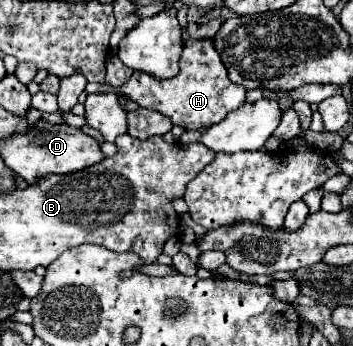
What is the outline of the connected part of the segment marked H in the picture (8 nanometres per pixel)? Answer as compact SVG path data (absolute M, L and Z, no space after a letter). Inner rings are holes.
M191 39L189 43L185 43L183 55L181 55L181 71L173 79L159 81L147 73L135 71L133 77L123 87L115 89L108 83L87 83L85 91L88 94L123 93L125 97L133 99L139 107L159 111L165 117L169 117L173 125L181 125L183 129L191 129L191 131L211 127L219 123L221 119L225 119L229 111L235 111L237 107L245 103L245 93L247 93L247 89L231 83L227 69L221 63L221 57L213 47L213 41L197 41L197 39Z

